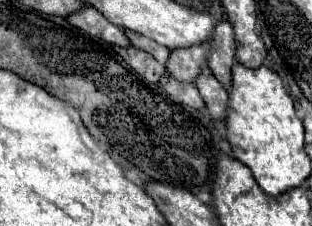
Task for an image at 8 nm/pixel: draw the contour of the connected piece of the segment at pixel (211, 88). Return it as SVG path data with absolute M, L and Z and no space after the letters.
M206 66L206 70L202 70L202 78L196 82L196 86L210 110L210 116L216 122L224 122L226 110L228 110L228 90L212 76L208 66Z

